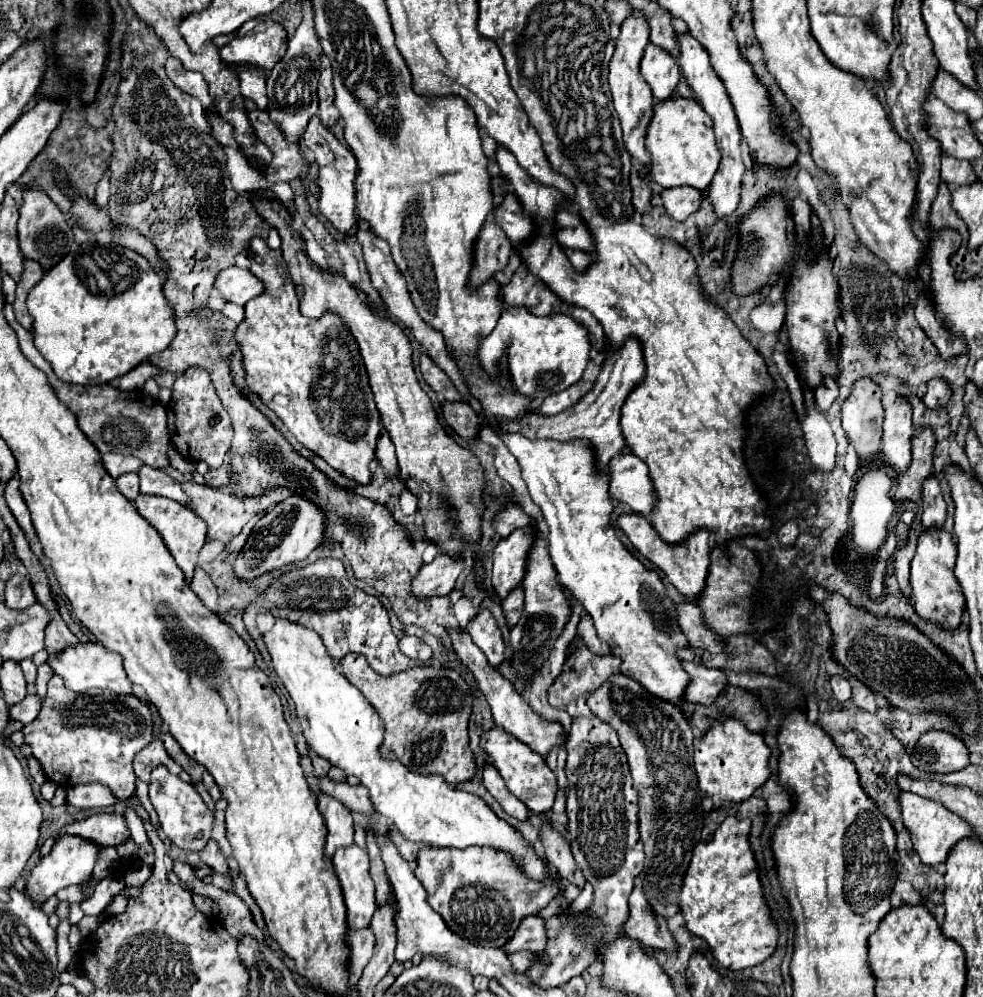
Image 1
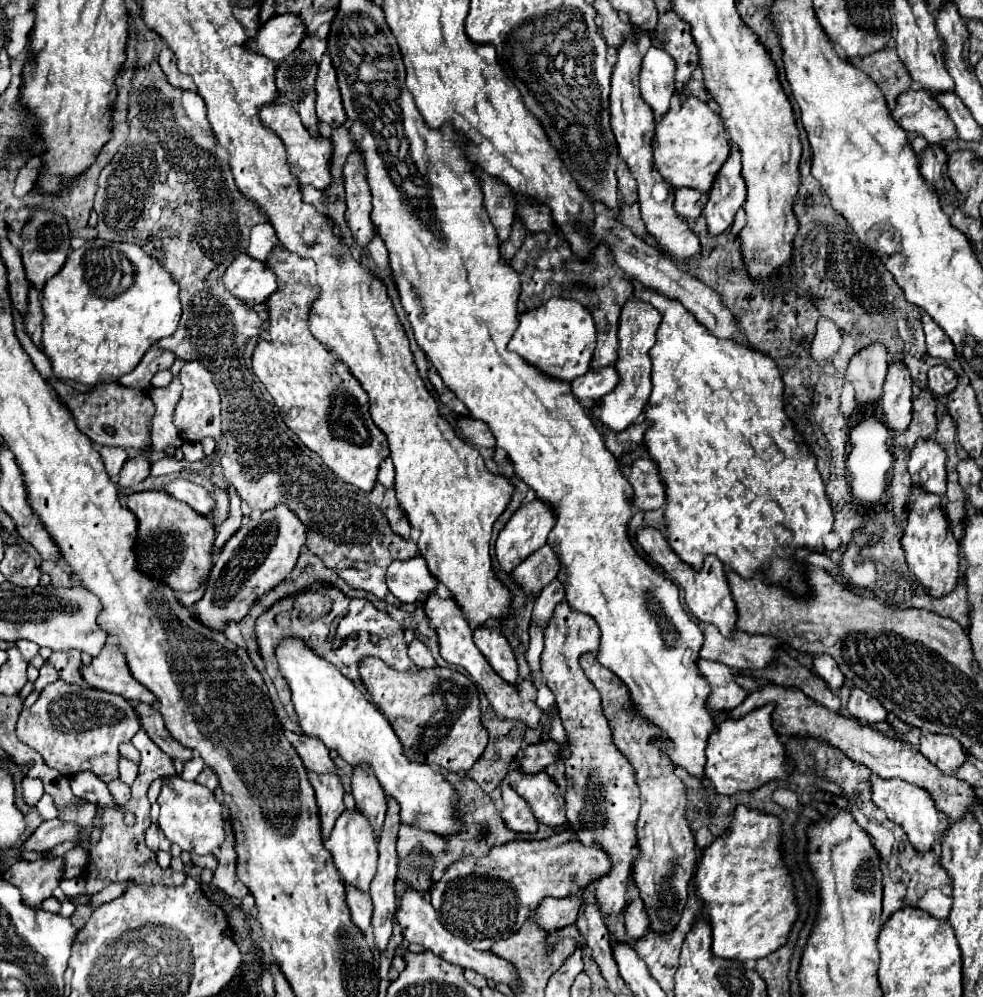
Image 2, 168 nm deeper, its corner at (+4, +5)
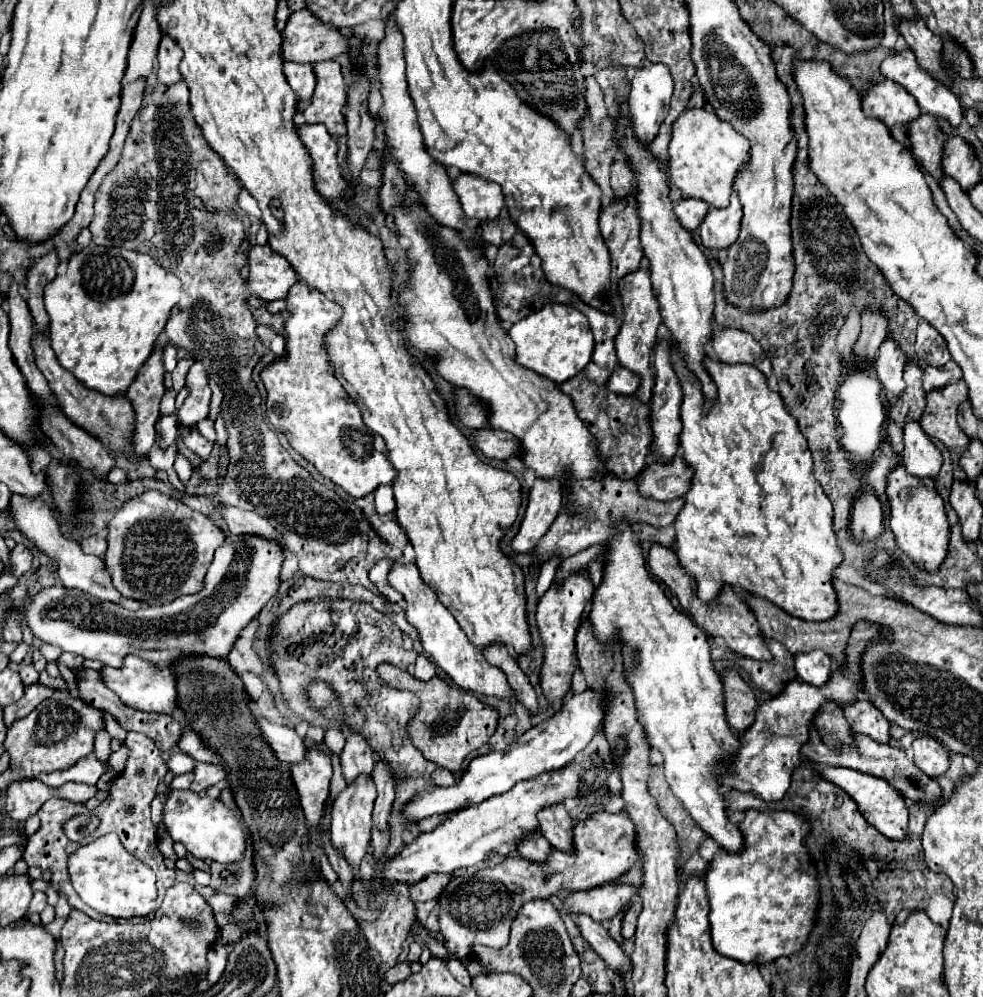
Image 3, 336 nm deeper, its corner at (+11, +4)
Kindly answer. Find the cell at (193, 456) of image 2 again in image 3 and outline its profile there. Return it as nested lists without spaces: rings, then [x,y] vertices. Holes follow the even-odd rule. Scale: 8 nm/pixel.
[[[193,425],[193,427],[189,429],[189,433],[185,435],[183,443],[185,443],[187,449],[191,449],[191,451],[193,451],[195,455],[199,455],[201,459],[207,459],[209,453],[211,453],[211,449],[213,449],[213,443],[207,441],[207,439],[197,431],[195,425]]]

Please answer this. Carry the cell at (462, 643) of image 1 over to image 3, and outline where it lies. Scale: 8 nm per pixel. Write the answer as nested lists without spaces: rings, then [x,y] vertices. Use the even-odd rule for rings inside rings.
[[[403,559],[393,561],[393,567],[389,571],[389,583],[403,593],[403,599],[407,603],[405,607],[405,617],[407,621],[417,629],[419,641],[425,649],[425,653],[463,689],[481,693],[481,695],[495,695],[501,699],[513,699],[513,691],[505,679],[505,673],[487,663],[487,659],[481,655],[481,649],[477,649],[463,629],[459,627],[457,619],[451,615],[451,611],[437,599],[437,593],[423,583],[415,563],[405,563]]]

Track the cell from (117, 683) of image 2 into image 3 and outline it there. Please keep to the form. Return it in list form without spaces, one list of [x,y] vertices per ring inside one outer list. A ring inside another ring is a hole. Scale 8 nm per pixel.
[[[129,655],[125,657],[125,665],[121,669],[105,667],[101,671],[101,679],[105,679],[105,685],[115,691],[123,703],[137,707],[139,711],[155,711],[155,713],[173,713],[177,709],[177,689],[175,689],[175,673],[165,667],[157,667],[151,661],[145,661],[141,657]]]

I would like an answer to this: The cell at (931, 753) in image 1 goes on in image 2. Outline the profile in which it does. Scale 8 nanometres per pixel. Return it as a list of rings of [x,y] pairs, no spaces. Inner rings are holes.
[[[932,732],[920,736],[920,752],[944,774],[954,774],[966,760],[962,744],[956,738]]]

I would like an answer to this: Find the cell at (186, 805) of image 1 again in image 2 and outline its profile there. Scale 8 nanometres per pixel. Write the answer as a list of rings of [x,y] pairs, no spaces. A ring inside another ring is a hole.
[[[166,776],[162,778],[162,790],[158,796],[160,804],[160,830],[164,836],[178,844],[182,850],[190,854],[210,854],[224,842],[224,816],[222,816],[222,804],[216,802],[214,794],[198,784],[198,782],[186,782],[180,776]]]

